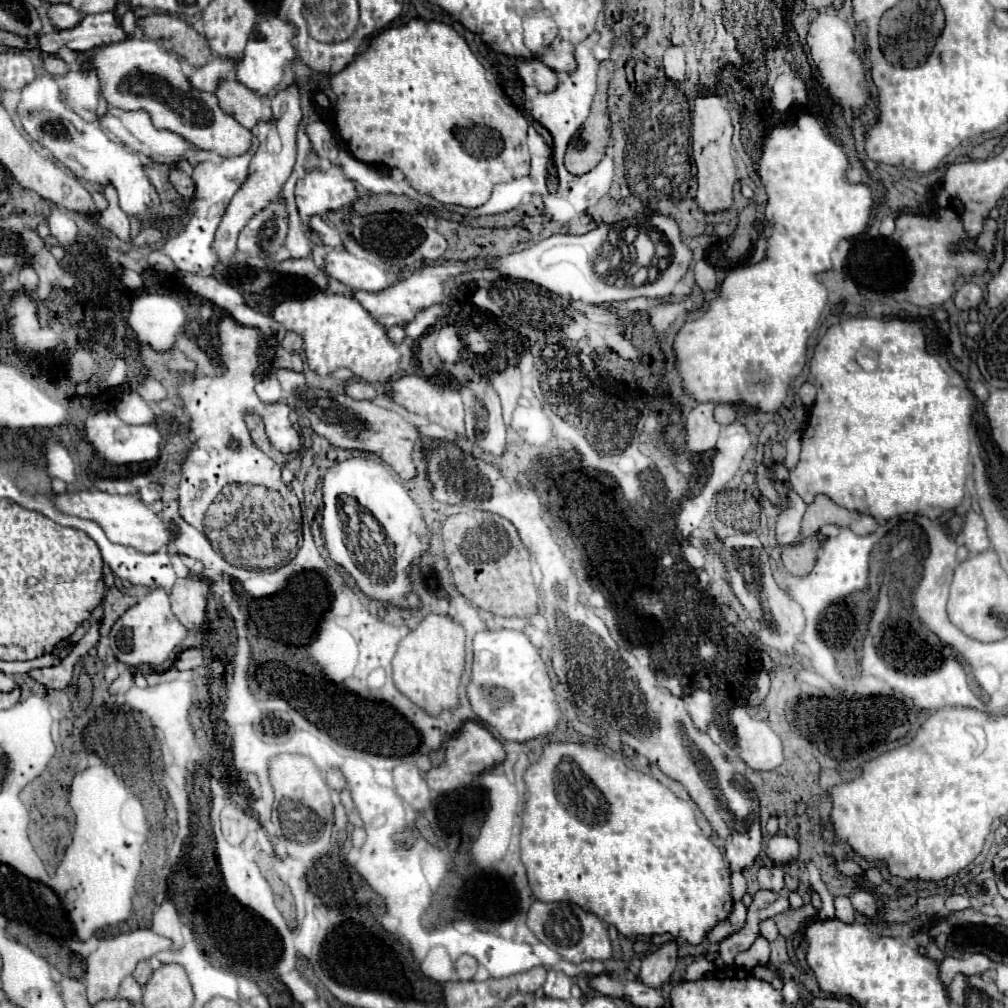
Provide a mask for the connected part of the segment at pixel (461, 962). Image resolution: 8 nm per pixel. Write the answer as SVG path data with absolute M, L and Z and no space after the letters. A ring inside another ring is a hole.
M460 956L454 966L456 966L456 972L458 972L458 980L472 980L472 976L478 968L478 964L472 956Z

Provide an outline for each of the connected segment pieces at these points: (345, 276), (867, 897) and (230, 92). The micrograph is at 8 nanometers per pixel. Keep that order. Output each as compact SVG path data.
M332 250L326 258L326 272L338 282L354 288L378 294L390 288L388 274L366 258L358 258L346 250Z
M862 888L854 890L854 894L850 896L850 902L852 902L852 906L854 906L858 912L862 912L862 914L866 914L866 916L876 916L876 912L878 912L872 894L866 892L866 890L862 890Z
M236 80L220 82L220 90L216 90L220 100L220 108L234 116L242 126L252 130L258 122L270 122L272 110L270 106L248 88L240 86Z

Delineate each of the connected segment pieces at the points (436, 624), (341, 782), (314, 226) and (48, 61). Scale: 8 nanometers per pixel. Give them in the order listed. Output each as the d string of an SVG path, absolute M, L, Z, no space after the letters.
M428 614L416 626L416 630L410 630L404 636L392 666L396 688L426 714L438 716L444 710L456 710L460 704L458 688L466 666L466 636L462 626L456 624L450 616Z
M330 770L330 772L326 774L326 780L328 780L328 784L330 784L334 790L342 790L342 788L346 786L346 778L344 778L344 774L342 774L340 770Z
M312 216L310 218L310 232L324 246L330 246L330 248L340 248L342 246L340 236L336 234L336 230L332 226L328 226L320 216Z
M44 56L44 66L46 66L46 70L48 70L50 74L54 74L54 76L64 76L64 74L68 74L66 62L64 62L62 58L58 58L58 56Z

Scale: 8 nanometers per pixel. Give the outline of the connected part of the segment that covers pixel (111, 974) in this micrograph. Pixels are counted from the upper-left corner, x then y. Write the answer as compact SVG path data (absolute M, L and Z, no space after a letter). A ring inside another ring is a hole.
M144 928L144 930L128 932L128 934L120 934L120 936L114 936L114 938L100 940L98 950L92 952L92 954L86 958L88 1002L90 1002L90 1004L96 1004L96 1002L100 1002L100 1000L114 1000L116 994L118 994L120 982L122 982L130 972L134 972L136 964L138 964L140 960L152 958L154 954L158 954L158 952L162 952L162 950L168 950L168 946L170 946L170 940L168 940L168 938L156 936L156 934L152 934L152 932L146 932L146 928Z

